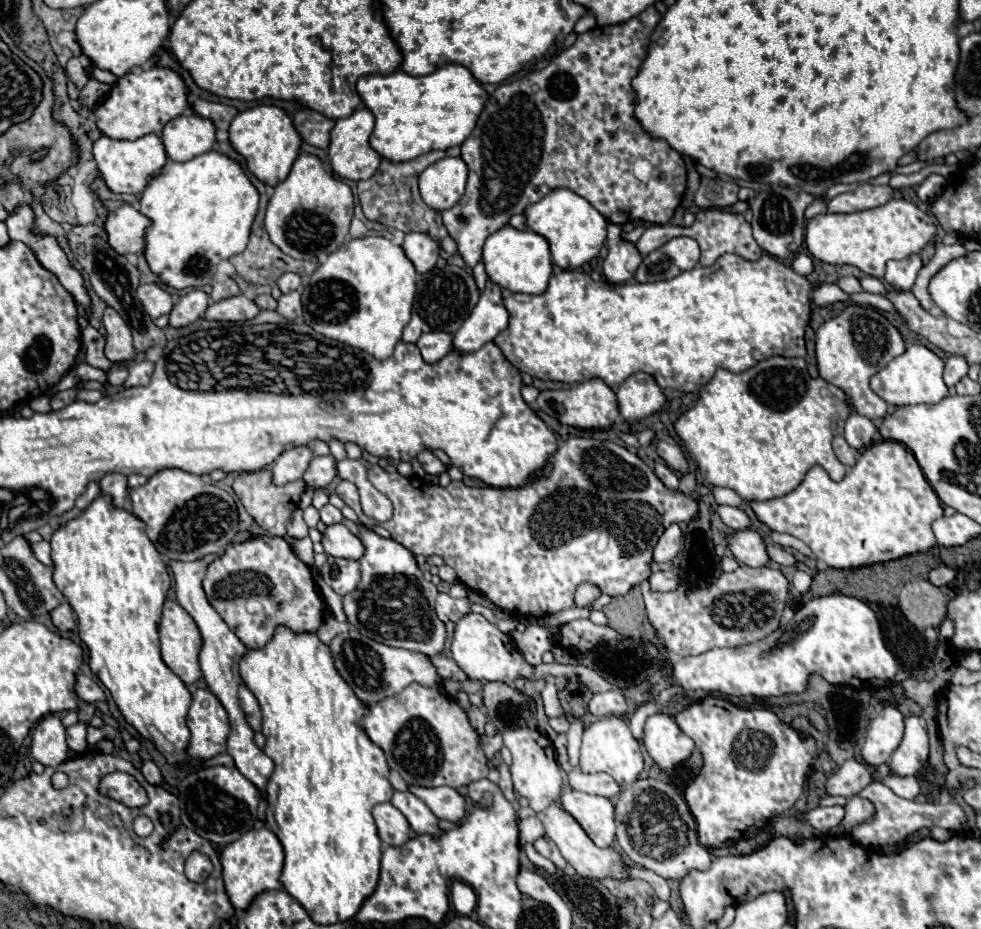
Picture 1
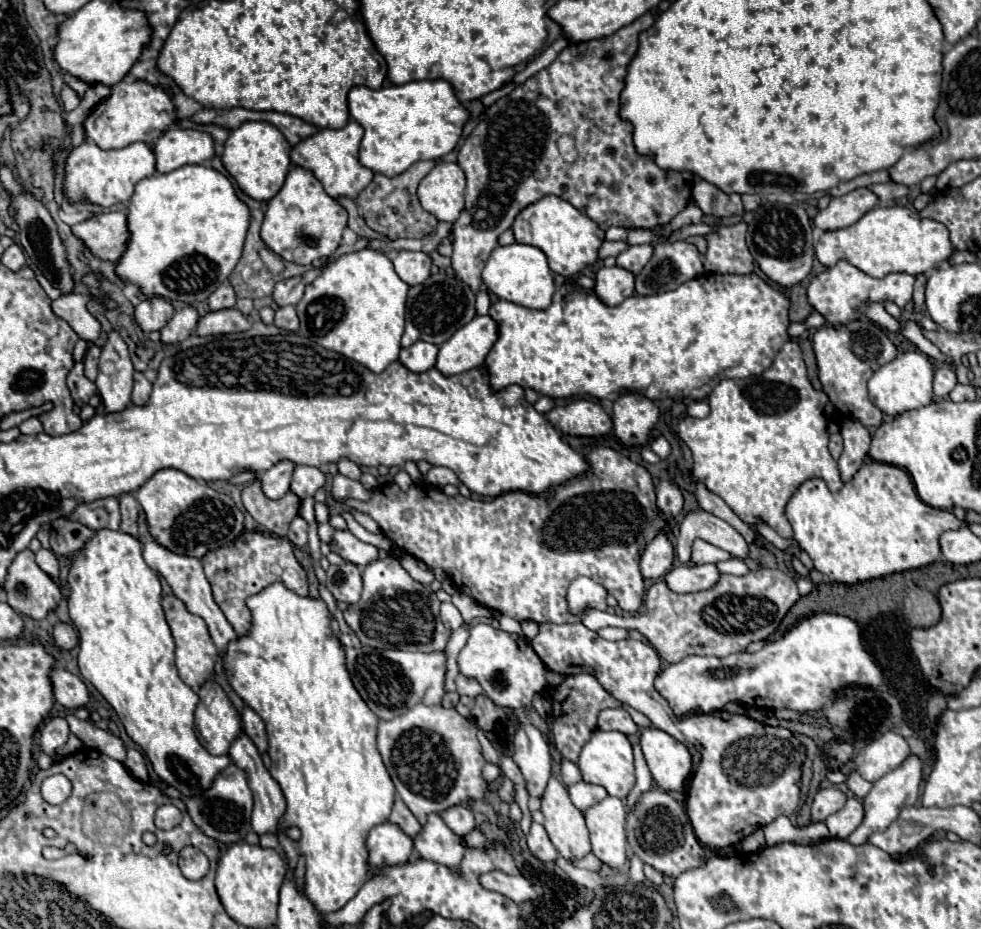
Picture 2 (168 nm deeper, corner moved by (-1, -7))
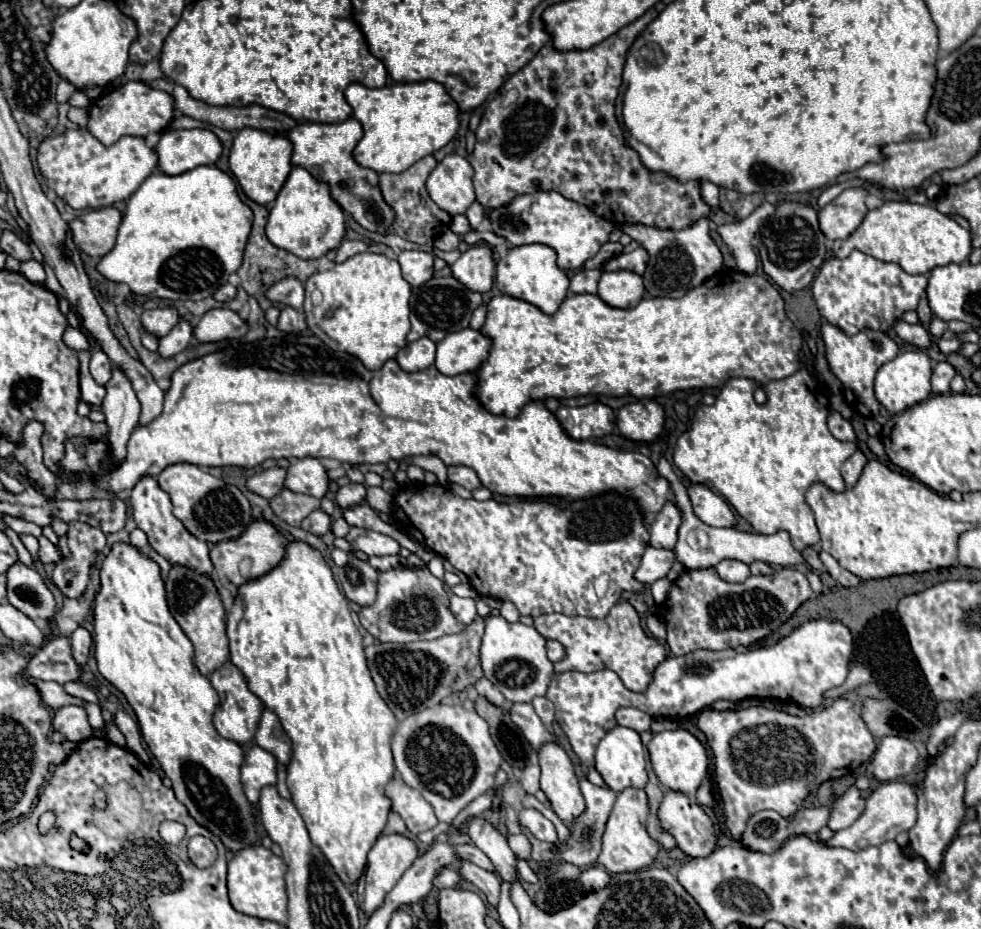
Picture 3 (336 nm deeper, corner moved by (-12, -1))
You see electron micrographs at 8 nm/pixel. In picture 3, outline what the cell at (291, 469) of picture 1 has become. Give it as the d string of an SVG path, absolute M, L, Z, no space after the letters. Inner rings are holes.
M273 466L269 470L263 470L255 476L251 476L247 480L247 486L251 492L263 496L263 498L273 498L277 496L283 488L285 488L285 476L287 476L287 470L281 468L281 466Z

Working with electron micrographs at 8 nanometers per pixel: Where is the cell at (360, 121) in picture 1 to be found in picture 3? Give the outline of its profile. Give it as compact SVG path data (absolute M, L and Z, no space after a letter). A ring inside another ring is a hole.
M347 118L339 124L299 124L297 128L285 134L293 142L293 156L291 162L295 166L303 166L309 170L317 180L325 180L331 186L331 196L341 204L341 208L351 214L363 228L371 232L389 232L393 224L393 210L385 204L377 180L379 174L371 168L365 168L355 162L353 150L363 138L363 126L355 118Z

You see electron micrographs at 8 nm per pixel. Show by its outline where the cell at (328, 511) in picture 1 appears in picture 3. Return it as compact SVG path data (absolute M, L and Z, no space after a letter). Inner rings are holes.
M359 504L359 506L343 510L343 518L347 520L349 526L367 528L367 530L375 530L375 532L391 536L393 540L397 540L409 552L417 552L417 548L419 548L419 544L411 536L401 532L401 528L397 528L395 524L385 524L369 504Z

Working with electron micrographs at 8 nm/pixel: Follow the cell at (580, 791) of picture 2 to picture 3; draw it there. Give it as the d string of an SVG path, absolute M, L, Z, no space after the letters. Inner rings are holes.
M587 778L579 780L587 810L575 820L571 830L571 840L567 844L557 844L561 858L575 866L589 866L597 860L601 852L601 834L605 822L613 808L617 794L607 786L595 786Z

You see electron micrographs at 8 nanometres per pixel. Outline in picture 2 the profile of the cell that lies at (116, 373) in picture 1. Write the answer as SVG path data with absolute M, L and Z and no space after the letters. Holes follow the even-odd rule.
M112 332L106 346L102 348L102 356L98 362L98 378L94 382L104 404L104 412L118 412L132 404L132 374L134 366L128 356L128 348L120 334Z

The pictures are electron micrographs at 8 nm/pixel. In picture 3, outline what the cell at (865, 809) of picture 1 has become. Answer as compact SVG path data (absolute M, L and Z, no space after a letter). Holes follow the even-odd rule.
M849 786L847 792L835 800L831 818L829 818L829 828L831 830L843 830L851 826L865 810L865 798L861 796L861 790L857 786Z

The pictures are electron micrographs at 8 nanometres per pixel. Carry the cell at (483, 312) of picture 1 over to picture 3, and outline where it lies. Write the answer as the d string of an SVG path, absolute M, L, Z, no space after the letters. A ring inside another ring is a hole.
M465 328L451 332L437 344L435 366L447 376L457 376L463 372L475 372L489 356L491 338L481 330Z

